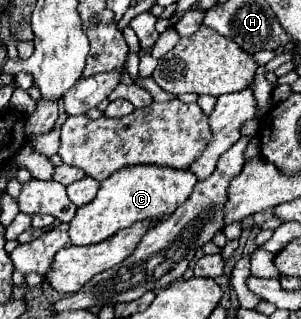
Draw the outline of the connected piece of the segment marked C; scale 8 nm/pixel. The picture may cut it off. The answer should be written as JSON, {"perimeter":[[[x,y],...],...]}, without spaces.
{"perimeter":[[[164,166],[122,168],[120,172],[114,172],[108,180],[100,182],[98,196],[90,204],[78,208],[74,220],[70,222],[72,244],[74,246],[98,244],[114,236],[118,230],[128,228],[140,220],[162,222],[180,204],[188,200],[194,184],[196,184],[196,176],[188,170],[174,170],[174,168],[164,168]]]}

